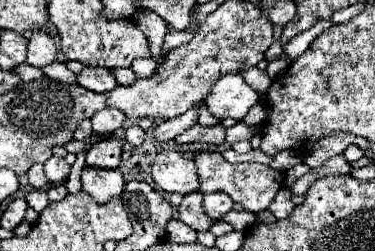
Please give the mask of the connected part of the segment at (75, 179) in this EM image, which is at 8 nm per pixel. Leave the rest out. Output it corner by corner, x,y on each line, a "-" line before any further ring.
85,151
77,153
77,159
71,165
71,173
69,173
67,183
65,183
65,187
67,187
69,193
73,193
73,191
77,193
81,189
81,171
83,171
83,167
85,167

